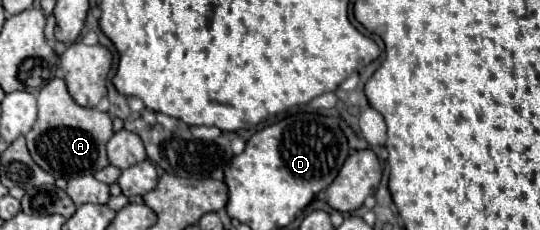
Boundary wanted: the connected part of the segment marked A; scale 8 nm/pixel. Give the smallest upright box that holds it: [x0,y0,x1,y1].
[27,79,113,179]

